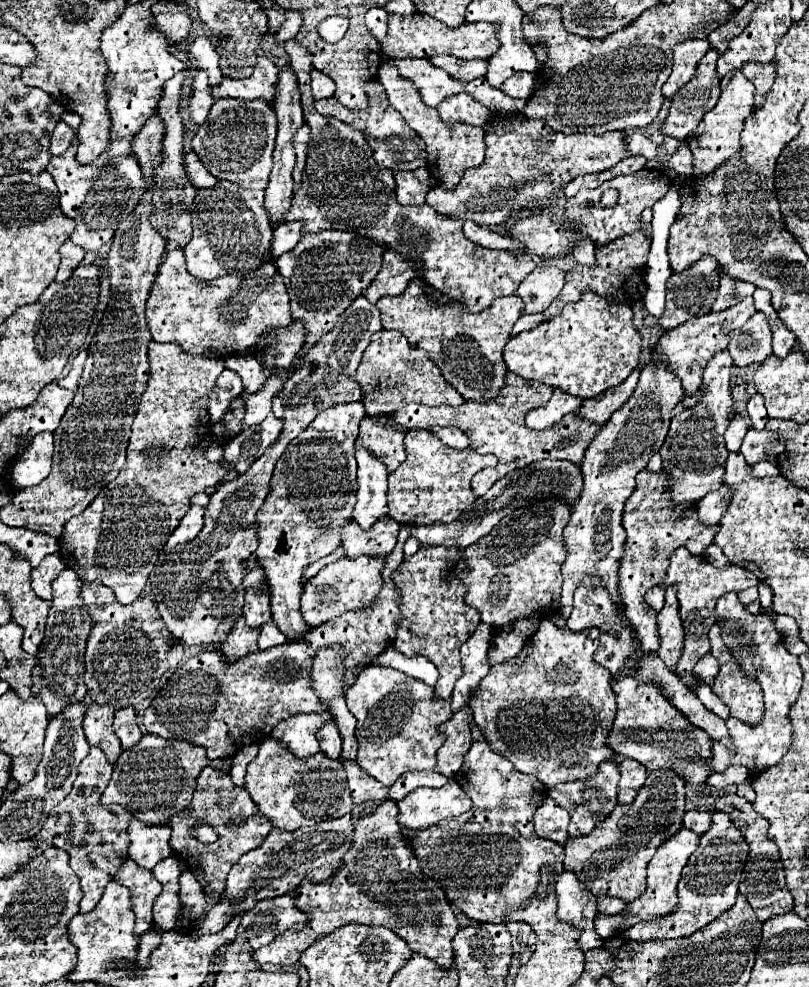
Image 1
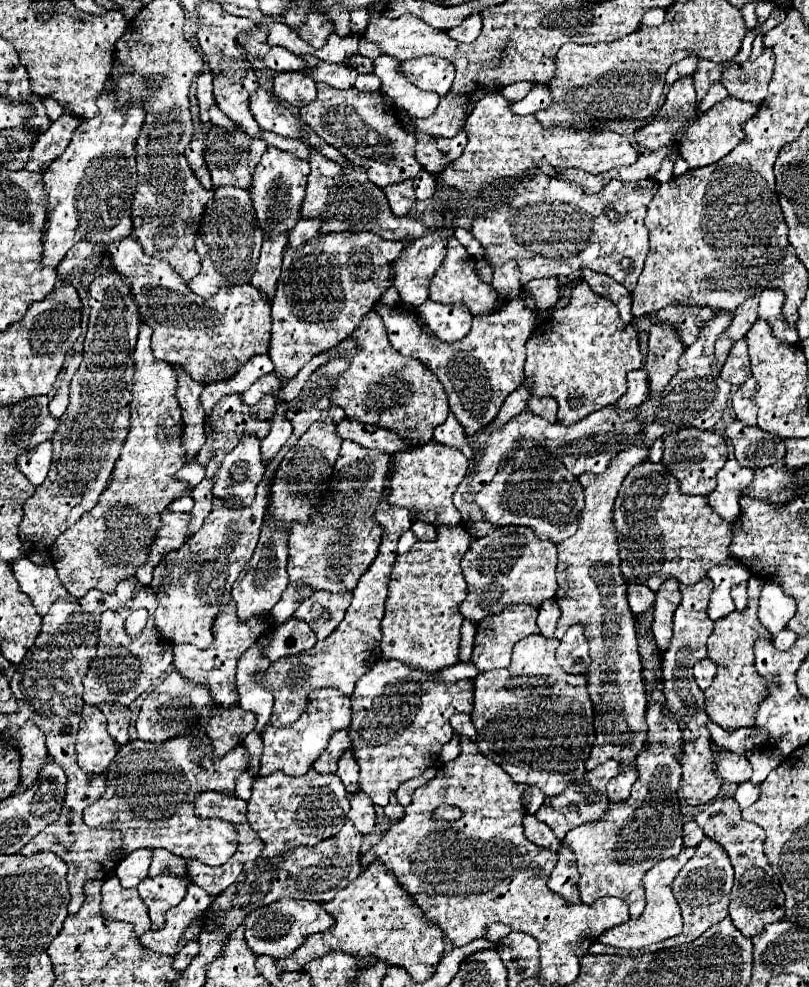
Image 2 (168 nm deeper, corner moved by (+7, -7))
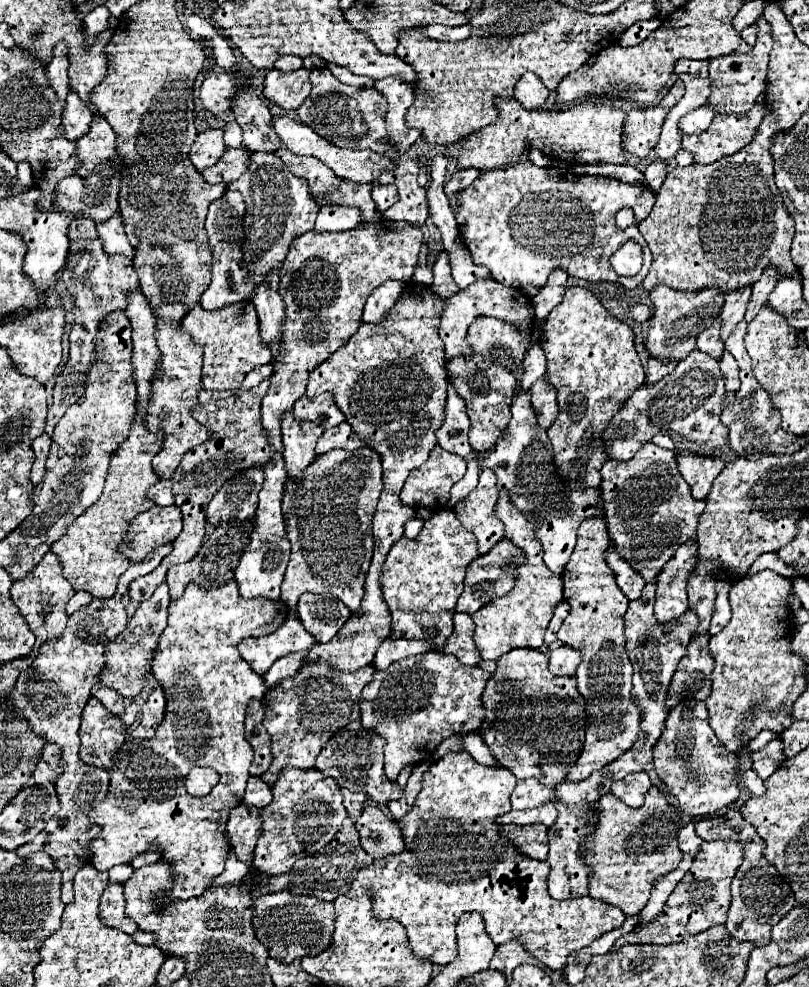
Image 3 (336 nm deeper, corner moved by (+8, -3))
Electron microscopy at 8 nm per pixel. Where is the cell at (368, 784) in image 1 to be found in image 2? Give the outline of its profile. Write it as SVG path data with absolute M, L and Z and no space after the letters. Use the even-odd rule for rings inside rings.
M356 793L350 795L350 813L348 819L354 823L354 827L362 833L362 835L370 835L376 831L376 811L374 811L374 803L372 799L368 799L366 793Z

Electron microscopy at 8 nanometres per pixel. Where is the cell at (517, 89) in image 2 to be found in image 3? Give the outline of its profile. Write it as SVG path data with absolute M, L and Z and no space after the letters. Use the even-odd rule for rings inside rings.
M527 71L515 85L515 99L523 105L523 109L541 109L547 95L549 89L531 71Z

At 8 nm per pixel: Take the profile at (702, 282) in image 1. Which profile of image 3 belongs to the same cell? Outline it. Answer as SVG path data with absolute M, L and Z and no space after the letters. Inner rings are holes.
M715 317L715 321L699 333L697 337L697 349L703 353L709 353L711 357L719 359L723 355L723 341L719 341L719 317Z

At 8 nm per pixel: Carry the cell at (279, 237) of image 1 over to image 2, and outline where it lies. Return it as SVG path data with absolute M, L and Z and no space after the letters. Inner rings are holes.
M304 219L304 221L300 221L300 223L294 227L294 231L288 235L288 247L302 245L304 241L308 241L308 239L320 235L320 233L322 233L322 223L320 223L320 219L312 219L312 221Z

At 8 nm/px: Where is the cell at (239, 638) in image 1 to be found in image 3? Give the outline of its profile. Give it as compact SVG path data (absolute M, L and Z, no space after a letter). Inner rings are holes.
M235 579L213 591L191 585L191 589L185 589L183 597L171 601L169 605L169 621L159 637L157 655L153 659L153 675L167 693L165 719L153 739L127 739L117 749L113 755L113 767L109 769L109 793L101 805L95 805L89 811L89 821L101 825L101 833L95 841L91 841L91 863L99 871L109 871L119 863L131 863L131 859L141 851L151 849L151 845L159 845L163 861L167 861L173 869L173 887L159 891L157 897L151 899L153 909L163 909L171 903L201 895L225 869L225 859L231 851L231 839L227 833L229 811L243 799L249 765L253 761L253 749L243 737L245 709L249 699L267 691L263 677L257 675L243 657L239 657L237 645L245 637L273 633L287 619L287 613L289 609L283 601L241 599ZM195 765L211 767L219 773L219 783L207 797L193 797L185 789L185 777Z

